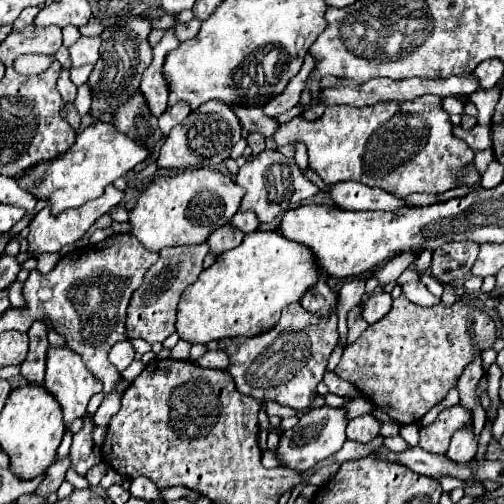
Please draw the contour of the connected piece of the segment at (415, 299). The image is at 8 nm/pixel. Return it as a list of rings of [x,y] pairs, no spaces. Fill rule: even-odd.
[[[420,281],[404,283],[404,285],[400,285],[400,287],[402,287],[404,295],[406,295],[412,303],[416,303],[416,305],[420,305],[420,307],[430,307],[430,305],[440,303],[440,297],[432,295],[432,293],[426,289],[426,285],[420,283]]]

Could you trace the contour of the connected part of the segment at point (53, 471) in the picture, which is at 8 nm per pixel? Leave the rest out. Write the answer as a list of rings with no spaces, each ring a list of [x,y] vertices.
[[[70,457],[56,461],[56,463],[46,471],[44,481],[38,485],[36,493],[38,493],[38,495],[50,495],[50,493],[56,493],[58,487],[60,487],[60,483],[64,481],[64,475],[66,475],[68,467],[70,467]]]

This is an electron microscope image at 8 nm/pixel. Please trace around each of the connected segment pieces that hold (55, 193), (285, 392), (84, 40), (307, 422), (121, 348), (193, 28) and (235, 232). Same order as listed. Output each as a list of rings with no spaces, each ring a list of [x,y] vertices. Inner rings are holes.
[[[96,123],[86,127],[76,143],[62,155],[58,155],[52,161],[42,161],[32,169],[32,175],[28,179],[18,179],[18,185],[26,191],[32,187],[38,187],[32,195],[36,199],[48,199],[52,213],[58,215],[70,207],[82,207],[84,203],[100,197],[106,189],[106,185],[114,183],[118,177],[132,171],[138,163],[148,159],[148,149],[138,145],[128,135],[122,135],[112,127],[112,123]]]
[[[292,303],[282,311],[280,321],[266,333],[256,337],[232,337],[218,341],[230,365],[226,371],[236,383],[236,389],[242,395],[250,395],[258,401],[276,401],[288,405],[296,411],[310,407],[316,397],[316,385],[324,377],[324,369],[332,349],[338,343],[338,317],[336,305],[328,317],[318,317],[308,313],[300,303]],[[236,347],[236,351],[232,351]]]
[[[80,37],[72,47],[70,47],[70,59],[74,67],[86,65],[86,63],[96,63],[100,59],[100,37]]]
[[[320,407],[320,409],[304,413],[296,427],[292,427],[290,431],[284,431],[280,435],[280,443],[274,449],[278,465],[290,467],[290,469],[294,469],[298,473],[304,473],[304,471],[316,467],[320,461],[328,459],[330,455],[334,455],[344,445],[344,441],[346,441],[346,435],[344,435],[346,425],[348,425],[348,421],[344,417],[344,409]]]
[[[120,341],[120,343],[116,343],[116,345],[110,349],[108,361],[122,373],[122,371],[132,363],[134,355],[136,355],[136,353],[134,353],[132,343],[130,343],[130,341]]]
[[[192,19],[188,23],[182,23],[182,25],[176,25],[176,35],[180,41],[188,41],[188,39],[194,39],[196,33],[200,31],[200,25],[202,21],[200,19]]]
[[[228,223],[228,225],[212,231],[212,235],[208,237],[208,245],[210,245],[210,251],[212,253],[220,255],[220,253],[224,253],[228,249],[234,249],[242,239],[244,239],[242,237],[242,231]]]

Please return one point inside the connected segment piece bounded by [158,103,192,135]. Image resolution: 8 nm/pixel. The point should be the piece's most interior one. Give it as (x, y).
(177, 113)

